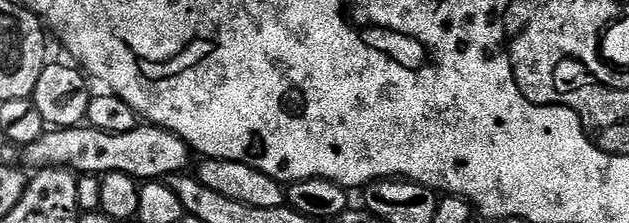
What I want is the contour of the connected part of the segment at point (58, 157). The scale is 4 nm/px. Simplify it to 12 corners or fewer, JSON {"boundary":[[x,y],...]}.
{"boundary":[[140,125],[44,130],[22,148],[27,169],[125,173],[163,181],[188,170],[191,147]]}

